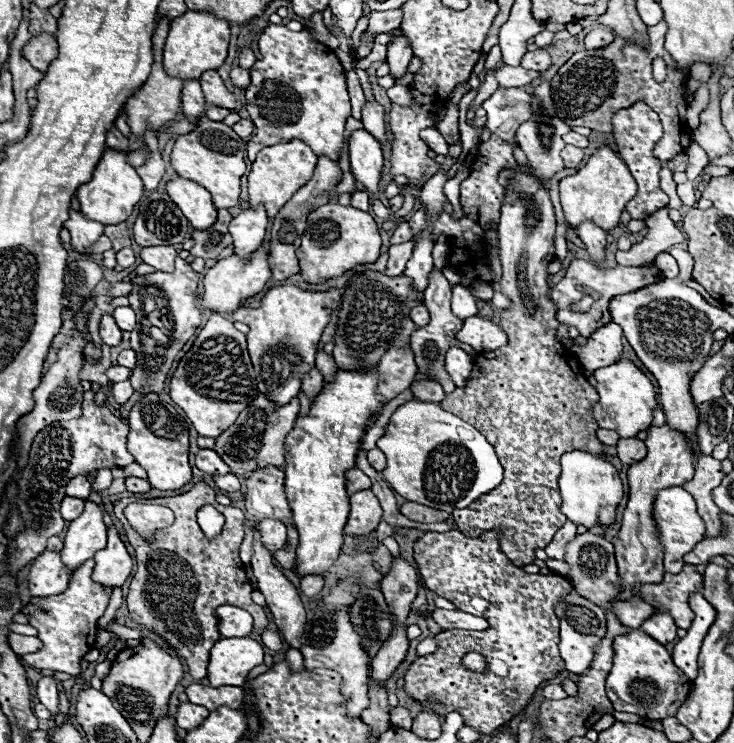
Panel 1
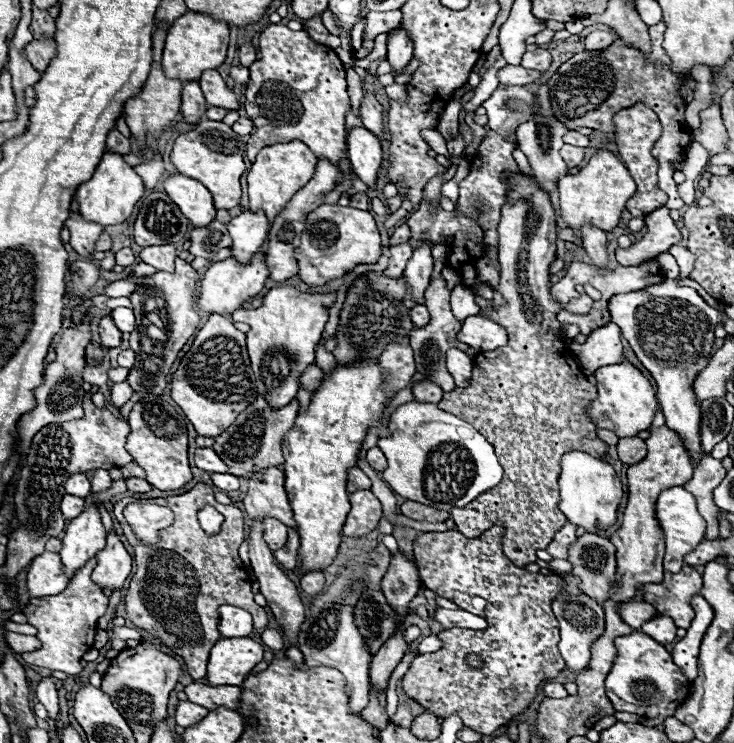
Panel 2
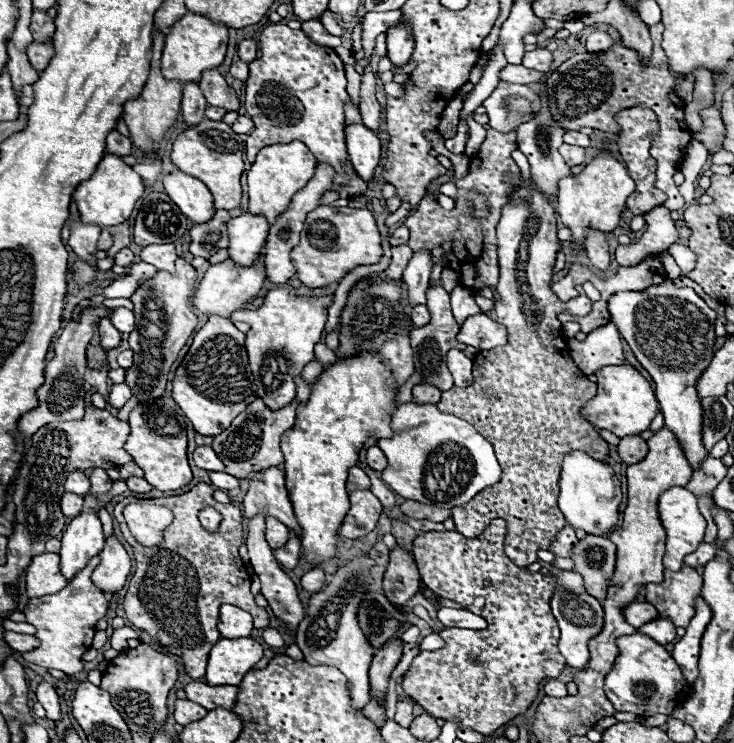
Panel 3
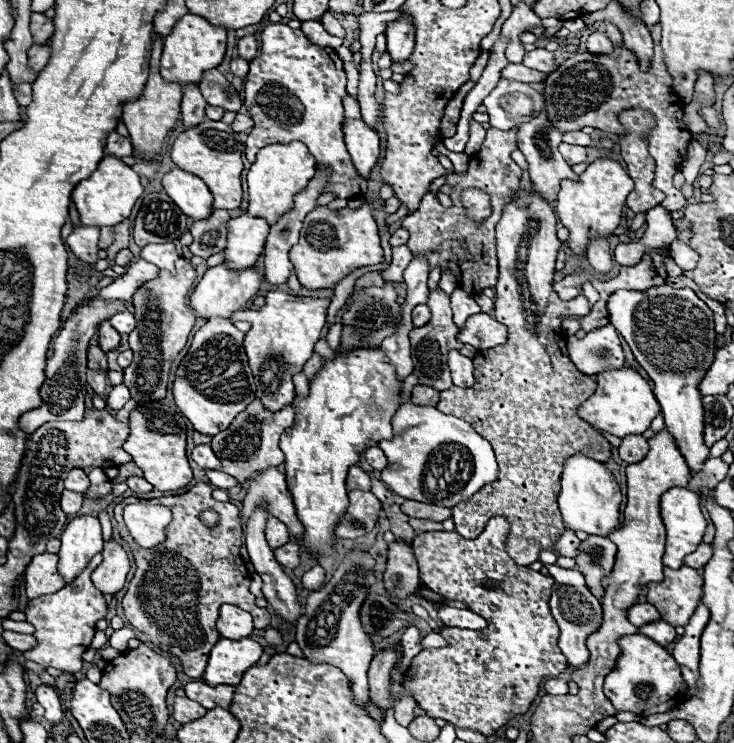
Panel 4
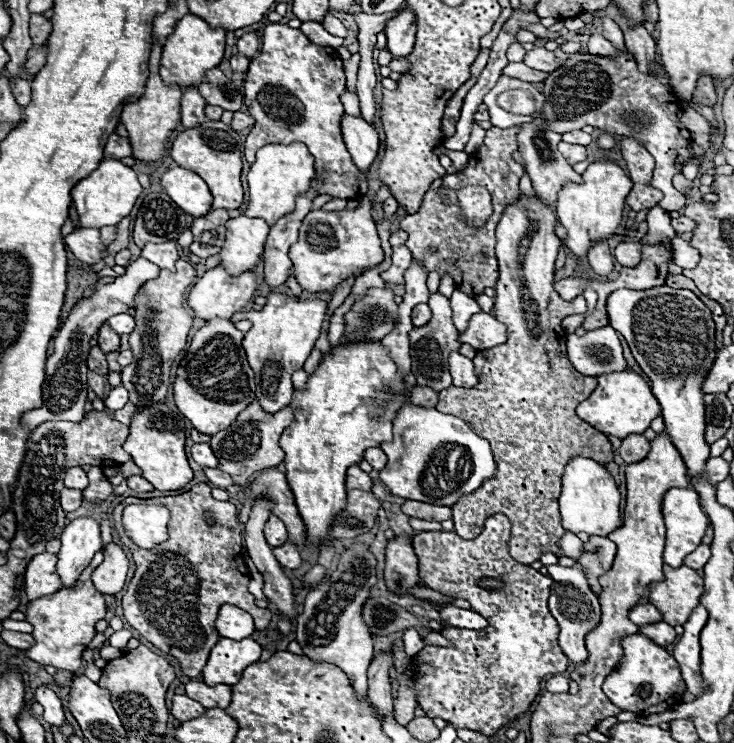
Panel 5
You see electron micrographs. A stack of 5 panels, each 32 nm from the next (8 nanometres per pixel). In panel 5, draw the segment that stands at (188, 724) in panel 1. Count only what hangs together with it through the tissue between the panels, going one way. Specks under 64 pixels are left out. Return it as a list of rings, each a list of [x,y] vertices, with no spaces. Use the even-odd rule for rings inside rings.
[[[174,694],[174,700],[172,700],[172,716],[178,718],[180,722],[186,722],[186,720],[192,720],[192,718],[198,718],[204,714],[204,706],[198,704],[196,700],[184,696],[184,694]]]

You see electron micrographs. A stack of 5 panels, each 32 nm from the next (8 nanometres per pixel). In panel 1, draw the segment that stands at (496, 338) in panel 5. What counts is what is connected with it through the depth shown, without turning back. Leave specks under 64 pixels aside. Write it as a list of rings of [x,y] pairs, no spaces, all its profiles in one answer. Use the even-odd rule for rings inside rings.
[[[480,316],[466,318],[462,330],[456,336],[458,336],[458,340],[470,344],[476,352],[496,350],[506,344],[504,330],[490,318],[480,318]]]

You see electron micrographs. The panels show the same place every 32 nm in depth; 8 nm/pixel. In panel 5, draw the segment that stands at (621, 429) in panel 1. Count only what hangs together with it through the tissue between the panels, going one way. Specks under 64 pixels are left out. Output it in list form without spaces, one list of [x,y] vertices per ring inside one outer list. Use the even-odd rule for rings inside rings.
[[[624,370],[624,372],[610,372],[610,374],[598,376],[596,390],[592,392],[592,396],[588,396],[588,400],[578,404],[576,412],[582,420],[592,424],[600,432],[616,436],[616,438],[624,438],[630,434],[644,434],[650,422],[656,416],[660,416],[660,404],[654,398],[644,378],[640,378],[632,370]]]

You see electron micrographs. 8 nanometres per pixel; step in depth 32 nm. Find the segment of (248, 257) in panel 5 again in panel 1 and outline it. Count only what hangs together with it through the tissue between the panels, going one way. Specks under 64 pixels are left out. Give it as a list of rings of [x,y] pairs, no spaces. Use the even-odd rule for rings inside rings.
[[[258,206],[256,210],[252,208],[242,210],[238,216],[234,216],[234,220],[228,226],[234,238],[234,254],[244,258],[250,256],[256,248],[260,248],[266,236],[266,226],[268,226],[268,216],[262,206]]]

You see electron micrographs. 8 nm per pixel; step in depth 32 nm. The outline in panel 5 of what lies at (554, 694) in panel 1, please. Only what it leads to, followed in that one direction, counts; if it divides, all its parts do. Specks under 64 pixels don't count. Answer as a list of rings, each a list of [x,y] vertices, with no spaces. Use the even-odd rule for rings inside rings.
[[[556,674],[556,676],[552,676],[548,682],[546,682],[546,690],[548,692],[568,692],[568,678],[566,676],[562,676],[562,674]]]

